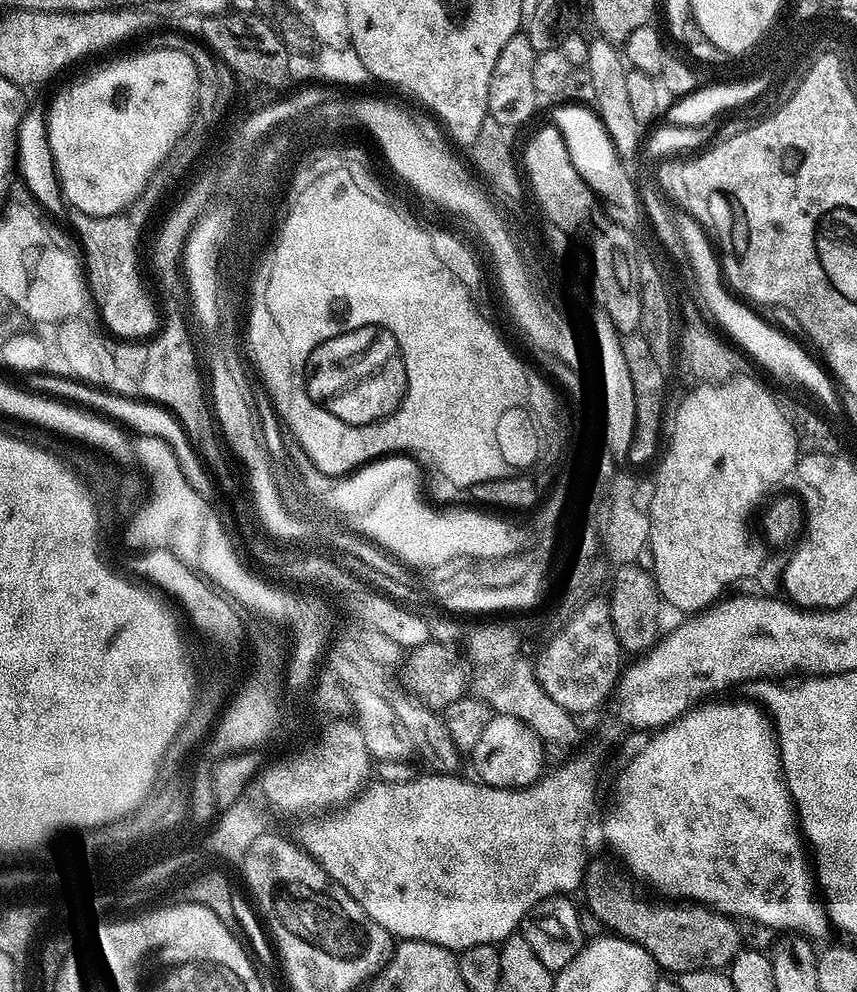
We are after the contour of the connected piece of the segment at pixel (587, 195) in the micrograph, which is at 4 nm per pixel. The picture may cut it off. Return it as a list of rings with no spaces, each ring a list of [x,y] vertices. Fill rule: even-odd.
[[[540,126],[539,136],[531,137],[524,148],[526,170],[530,171],[536,191],[544,201],[549,216],[557,224],[563,224],[565,231],[576,234],[576,226],[584,220],[588,210],[598,210],[598,197],[592,187],[574,170],[574,162],[570,162],[570,150],[566,150],[566,142],[555,126]]]

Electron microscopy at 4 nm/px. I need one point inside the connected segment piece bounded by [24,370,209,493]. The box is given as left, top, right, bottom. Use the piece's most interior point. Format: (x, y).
(142, 417)

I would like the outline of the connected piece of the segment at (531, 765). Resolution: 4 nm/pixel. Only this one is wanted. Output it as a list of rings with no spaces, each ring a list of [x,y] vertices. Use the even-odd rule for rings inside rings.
[[[493,714],[487,723],[482,738],[470,753],[475,775],[483,783],[495,788],[525,788],[539,780],[546,768],[545,741],[533,728],[518,718]]]

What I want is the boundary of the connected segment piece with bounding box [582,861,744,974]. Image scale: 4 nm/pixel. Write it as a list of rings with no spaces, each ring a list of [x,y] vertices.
[[[593,861],[585,869],[583,892],[586,896],[585,907],[598,917],[605,929],[625,940],[633,940],[636,944],[640,944],[654,958],[657,967],[667,973],[723,971],[731,965],[733,959],[743,949],[743,933],[733,919],[694,904],[684,904],[682,908],[658,907],[651,906],[644,900],[636,900],[627,882],[602,862]]]

